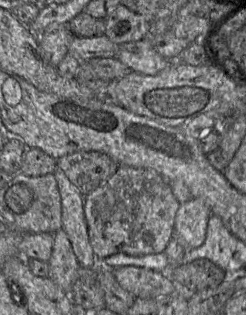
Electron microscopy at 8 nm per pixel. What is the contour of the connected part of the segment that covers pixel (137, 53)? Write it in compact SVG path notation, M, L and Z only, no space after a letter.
M150 37L119 45L116 58L131 71L143 75L156 75L171 62L154 49Z

